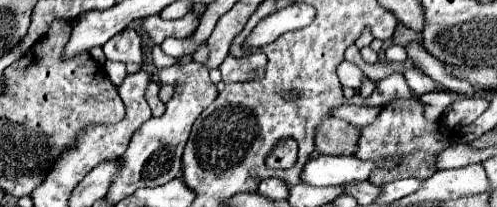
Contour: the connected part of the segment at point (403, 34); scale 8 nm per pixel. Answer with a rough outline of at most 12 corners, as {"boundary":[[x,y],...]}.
{"boundary":[[403,23],[397,25],[393,41],[407,45],[415,41],[423,47],[423,35],[407,29]]}

